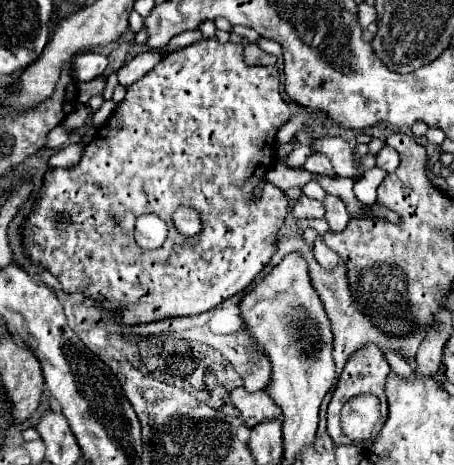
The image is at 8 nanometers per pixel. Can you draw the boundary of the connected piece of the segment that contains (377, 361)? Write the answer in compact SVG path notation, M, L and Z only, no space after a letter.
M365 346L363 350L359 350L343 368L343 374L339 376L339 384L337 384L337 390L333 392L333 400L329 404L329 410L327 410L327 432L331 436L331 440L337 444L337 446L347 446L351 444L351 440L347 436L343 436L340 426L340 412L343 405L351 399L351 396L357 396L357 394L375 394L379 396L381 400L381 416L383 420L387 420L387 396L385 396L385 382L387 382L387 376L389 376L389 364L383 356L383 352L377 348L377 346Z

